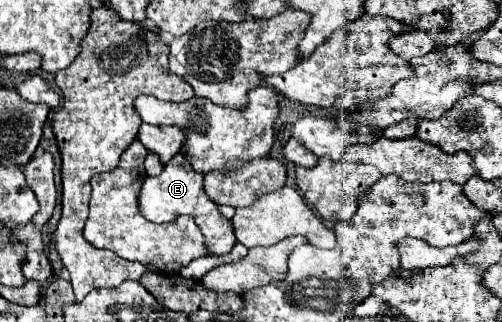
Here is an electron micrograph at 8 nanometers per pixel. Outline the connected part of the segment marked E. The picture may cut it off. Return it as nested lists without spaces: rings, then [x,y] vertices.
[[[174,155],[160,175],[144,179],[140,197],[138,197],[138,209],[152,223],[168,223],[168,221],[174,221],[178,215],[192,217],[204,235],[208,255],[222,255],[222,253],[228,253],[232,245],[236,245],[238,241],[230,221],[220,215],[216,203],[204,193],[202,179],[204,175],[196,173],[182,155]]]

